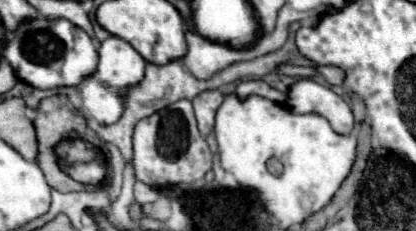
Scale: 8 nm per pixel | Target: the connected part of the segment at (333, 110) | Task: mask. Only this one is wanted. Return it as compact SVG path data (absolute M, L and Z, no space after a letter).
M297 80L287 88L287 98L283 102L295 114L319 114L333 124L337 134L351 134L353 112L349 104L337 96L331 88L315 80Z

